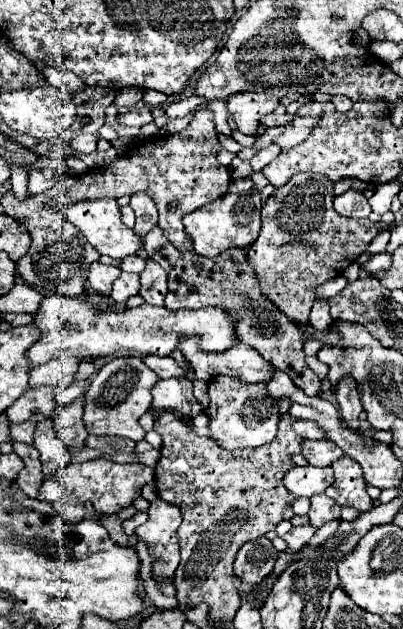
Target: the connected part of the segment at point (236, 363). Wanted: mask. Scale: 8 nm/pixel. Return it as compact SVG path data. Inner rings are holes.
M184 338L178 350L192 364L196 378L204 382L218 374L226 374L240 378L240 382L246 384L266 384L274 374L274 368L252 346L246 344L234 346L222 354L204 354L198 350L196 338Z

